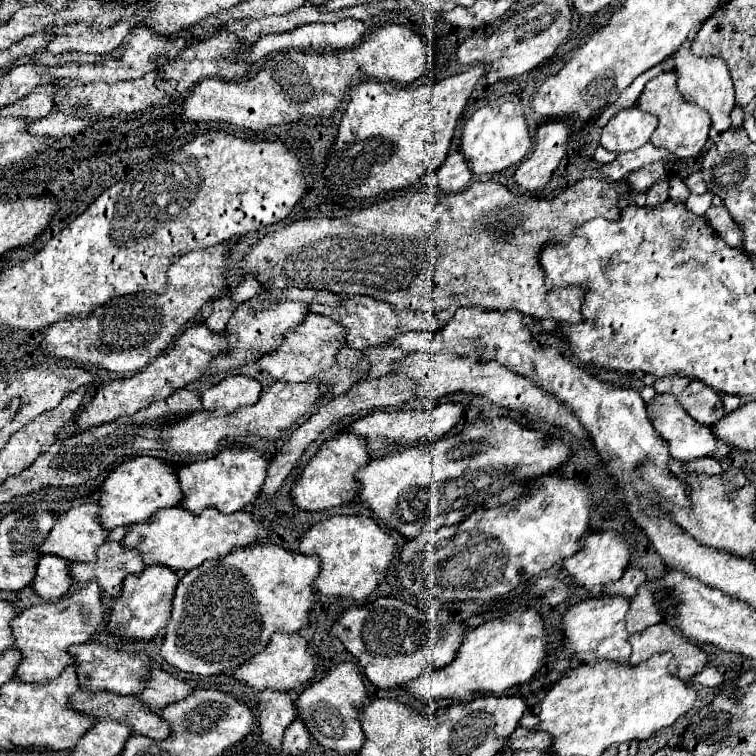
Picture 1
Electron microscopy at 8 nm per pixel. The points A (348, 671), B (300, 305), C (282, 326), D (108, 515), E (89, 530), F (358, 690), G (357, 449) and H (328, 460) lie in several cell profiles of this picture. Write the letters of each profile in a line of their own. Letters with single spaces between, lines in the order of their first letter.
A F
B C
D
E
G H

